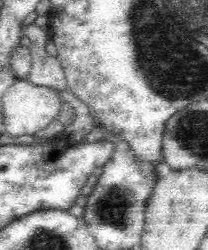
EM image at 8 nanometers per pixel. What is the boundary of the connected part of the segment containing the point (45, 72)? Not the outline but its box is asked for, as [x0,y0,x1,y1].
[22,23,67,89]

